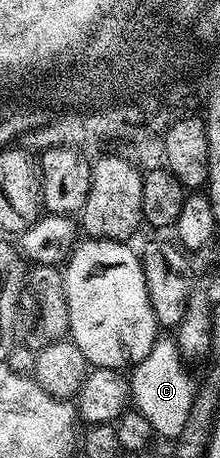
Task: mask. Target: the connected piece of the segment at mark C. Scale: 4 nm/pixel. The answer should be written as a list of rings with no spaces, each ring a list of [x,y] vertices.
[[[166,336],[159,337],[148,356],[134,365],[129,373],[131,403],[135,411],[144,414],[155,435],[174,440],[181,434],[195,398],[197,381],[188,372],[183,351],[178,342]]]

